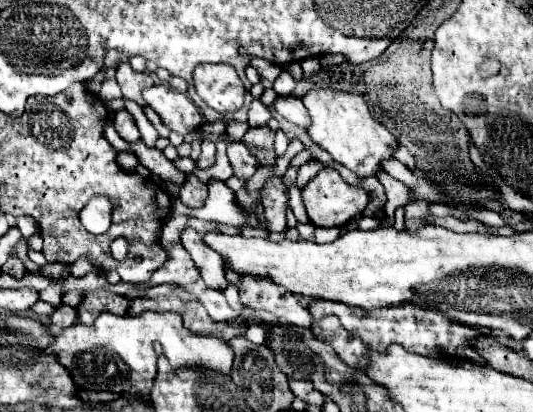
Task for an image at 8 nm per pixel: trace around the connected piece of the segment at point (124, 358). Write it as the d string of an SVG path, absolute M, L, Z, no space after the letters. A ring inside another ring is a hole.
M143 311L141 315L111 315L101 313L91 327L75 323L61 333L53 335L53 343L43 349L43 353L55 353L57 361L69 371L73 383L85 391L93 391L93 385L105 385L113 391L135 389L143 395L151 391L151 381L157 373L157 355L153 343L159 341L165 357L173 357L173 367L205 367L229 375L233 353L225 341L217 337L203 337L187 331L181 325L181 313L177 311Z

